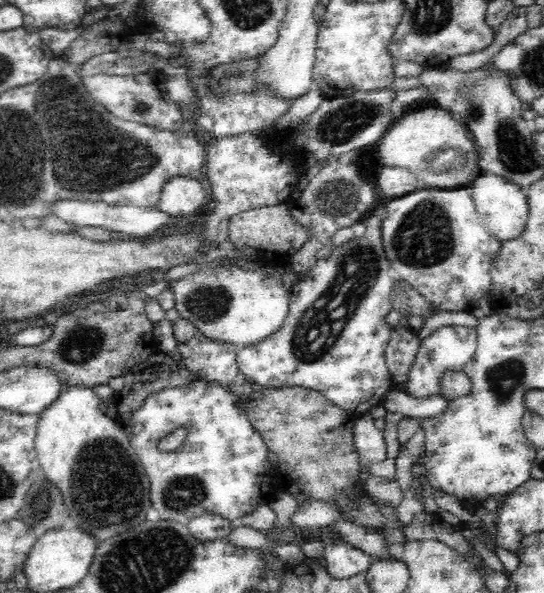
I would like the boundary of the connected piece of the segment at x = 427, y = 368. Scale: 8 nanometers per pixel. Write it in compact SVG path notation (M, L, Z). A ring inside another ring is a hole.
M465 325L441 326L430 337L420 340L417 362L411 370L411 382L407 384L406 392L415 397L425 397L438 394L437 375L445 369L462 370L463 365L473 358L477 350L478 336L475 327Z

